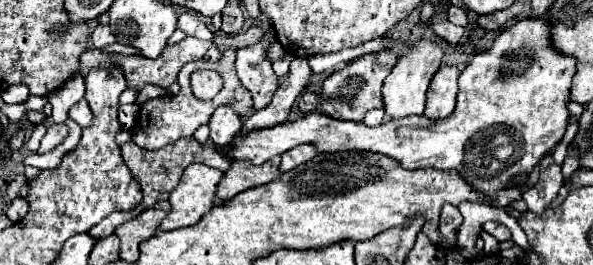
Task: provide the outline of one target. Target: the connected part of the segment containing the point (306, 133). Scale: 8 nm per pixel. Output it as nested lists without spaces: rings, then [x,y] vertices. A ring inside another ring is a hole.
[[[546,16],[538,20],[520,20],[514,26],[502,30],[502,34],[494,40],[494,46],[486,52],[480,52],[472,58],[466,70],[458,78],[458,98],[456,108],[446,120],[430,120],[426,116],[408,116],[402,120],[390,120],[376,128],[370,128],[362,122],[344,122],[324,116],[320,112],[312,112],[300,120],[284,122],[274,128],[264,128],[246,134],[242,140],[234,144],[230,156],[234,160],[248,160],[252,164],[264,164],[266,160],[296,148],[298,144],[314,144],[318,152],[378,152],[394,158],[402,168],[454,168],[476,192],[484,192],[484,196],[494,206],[506,206],[522,196],[522,186],[528,184],[528,178],[518,182],[514,176],[530,174],[534,166],[542,160],[546,152],[550,152],[564,136],[568,128],[570,112],[566,108],[570,96],[570,82],[576,72],[576,60],[572,56],[558,54],[550,44],[550,26],[546,26]]]

